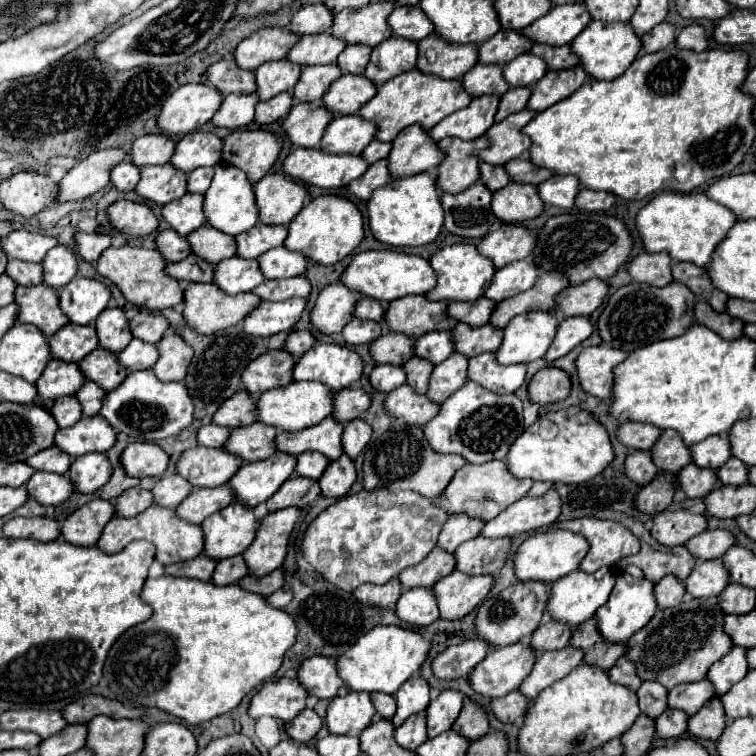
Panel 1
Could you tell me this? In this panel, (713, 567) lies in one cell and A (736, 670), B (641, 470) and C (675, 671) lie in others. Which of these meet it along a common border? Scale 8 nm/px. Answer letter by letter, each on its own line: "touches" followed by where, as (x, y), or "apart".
A: apart
B: apart
C: touches (701, 598)

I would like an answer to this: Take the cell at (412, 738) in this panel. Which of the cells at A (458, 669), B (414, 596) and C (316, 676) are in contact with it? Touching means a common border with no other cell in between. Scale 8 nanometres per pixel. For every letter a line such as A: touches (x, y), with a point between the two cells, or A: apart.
A: apart
B: apart
C: apart

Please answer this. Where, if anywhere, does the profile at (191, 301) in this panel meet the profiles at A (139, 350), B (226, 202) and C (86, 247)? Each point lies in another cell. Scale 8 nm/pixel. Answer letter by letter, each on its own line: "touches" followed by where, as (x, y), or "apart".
A: apart
B: apart
C: apart

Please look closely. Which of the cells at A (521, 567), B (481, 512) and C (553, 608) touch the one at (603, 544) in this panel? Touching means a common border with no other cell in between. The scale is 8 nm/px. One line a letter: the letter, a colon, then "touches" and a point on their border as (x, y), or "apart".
A: touches (576, 534)
B: apart
C: touches (595, 570)

